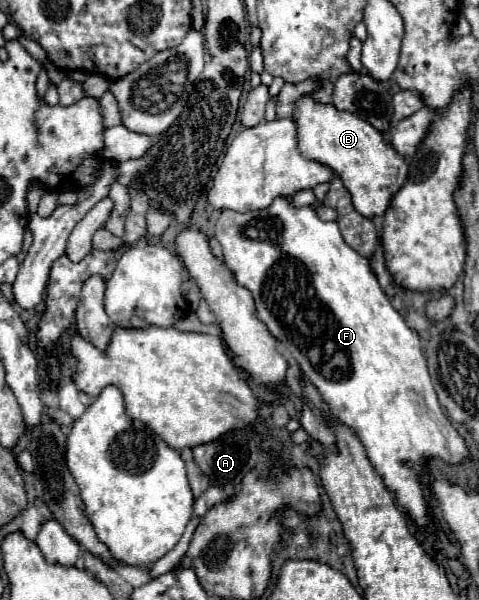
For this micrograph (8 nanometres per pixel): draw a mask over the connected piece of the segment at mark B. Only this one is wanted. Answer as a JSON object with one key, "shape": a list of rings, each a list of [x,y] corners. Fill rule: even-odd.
{"shape":[[[299,98],[295,102],[297,112],[297,138],[299,150],[305,158],[327,164],[341,176],[345,188],[353,196],[353,206],[359,214],[373,218],[383,216],[391,198],[405,184],[409,164],[405,158],[377,132],[369,122],[363,122],[351,112],[335,110],[335,106],[315,106],[311,98]]]}

